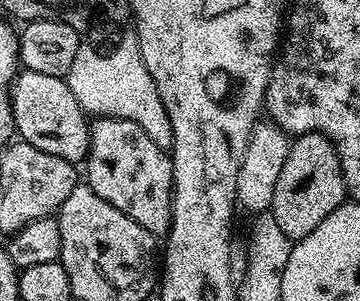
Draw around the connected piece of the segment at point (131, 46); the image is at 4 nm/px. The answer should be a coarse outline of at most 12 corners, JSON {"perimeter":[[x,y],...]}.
{"perimeter":[[126,30],[111,52],[79,46],[64,79],[98,116],[136,122],[173,149],[172,122]]}

